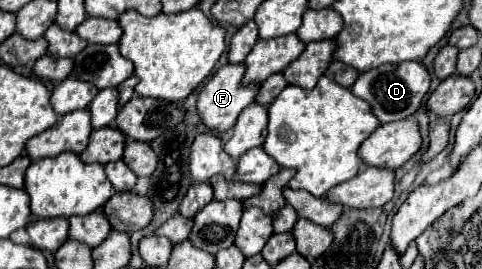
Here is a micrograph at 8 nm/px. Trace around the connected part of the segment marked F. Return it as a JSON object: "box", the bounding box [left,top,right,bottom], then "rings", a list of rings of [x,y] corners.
{"box":[197,64,259,134],"rings":[[[225,64],[225,66],[219,68],[219,70],[211,76],[211,80],[201,88],[201,92],[199,92],[199,96],[197,96],[197,114],[199,114],[199,118],[201,118],[201,122],[203,122],[203,126],[205,126],[207,130],[219,132],[219,134],[227,132],[227,130],[235,124],[239,112],[253,102],[259,86],[251,84],[251,86],[245,86],[245,88],[243,88],[243,86],[241,86],[243,72],[245,72],[245,66],[243,66],[243,64]]]}

